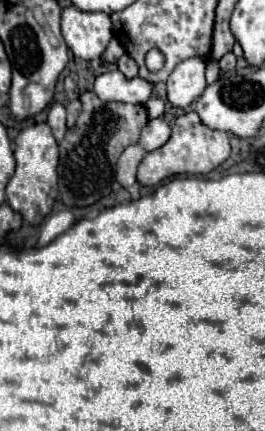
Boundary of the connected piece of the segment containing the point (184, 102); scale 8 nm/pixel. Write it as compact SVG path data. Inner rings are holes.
M200 56L180 62L168 76L170 80L166 82L168 102L180 108L186 108L188 104L192 104L206 88L204 70L206 70L206 62Z

